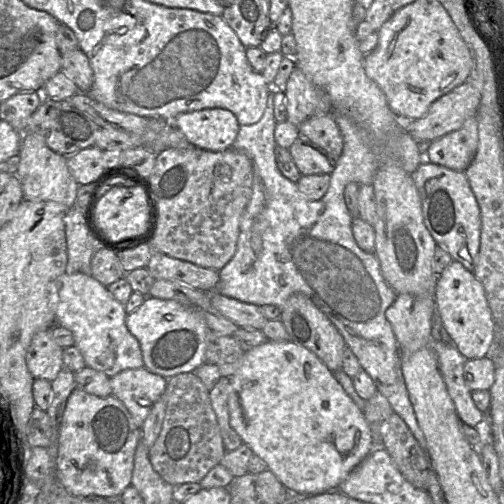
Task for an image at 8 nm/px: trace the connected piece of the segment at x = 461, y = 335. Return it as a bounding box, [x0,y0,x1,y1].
[434,260,496,359]

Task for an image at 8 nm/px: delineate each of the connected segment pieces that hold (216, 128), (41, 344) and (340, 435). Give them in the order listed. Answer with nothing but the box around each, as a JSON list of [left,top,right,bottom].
[[173,108,240,152],[26,329,64,382],[228,340,375,496]]

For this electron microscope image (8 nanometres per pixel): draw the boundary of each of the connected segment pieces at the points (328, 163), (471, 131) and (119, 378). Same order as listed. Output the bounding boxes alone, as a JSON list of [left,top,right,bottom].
[[289,137,336,175],[427,118,478,171],[110,367,167,429]]

